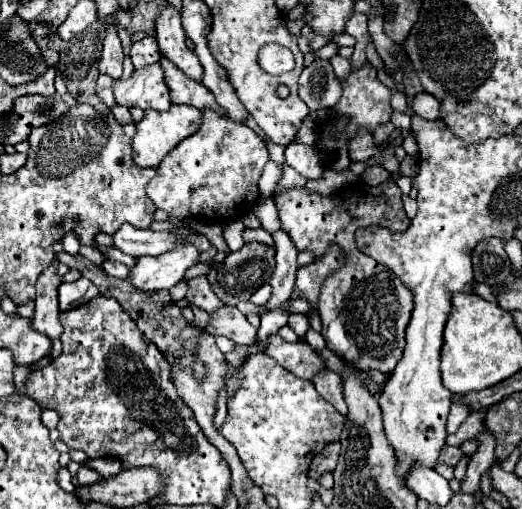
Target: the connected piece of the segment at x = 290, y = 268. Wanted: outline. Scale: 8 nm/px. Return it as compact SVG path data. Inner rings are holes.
M282 230L274 232L274 242L276 242L276 268L268 284L272 286L272 296L264 304L264 310L276 310L280 304L284 304L292 290L294 290L294 280L296 280L296 256L298 250L292 246L292 240L286 238Z

